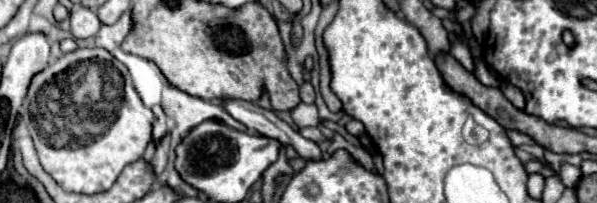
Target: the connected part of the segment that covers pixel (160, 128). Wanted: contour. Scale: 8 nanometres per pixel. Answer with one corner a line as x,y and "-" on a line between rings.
154,105
152,111
156,115
156,121
154,121
154,139
160,139
168,131
166,129
166,113
164,113
164,109
160,105

